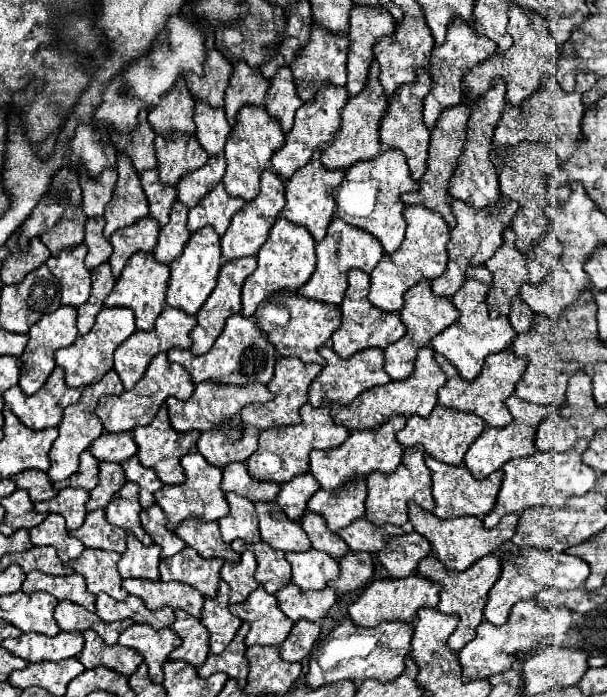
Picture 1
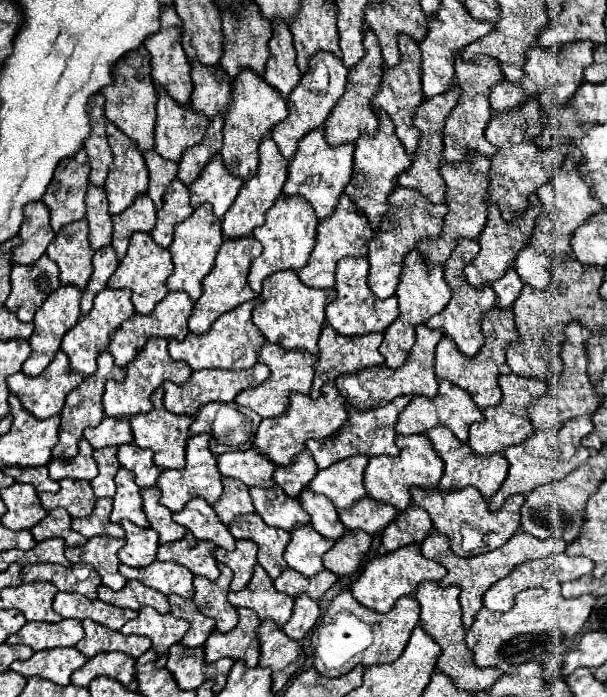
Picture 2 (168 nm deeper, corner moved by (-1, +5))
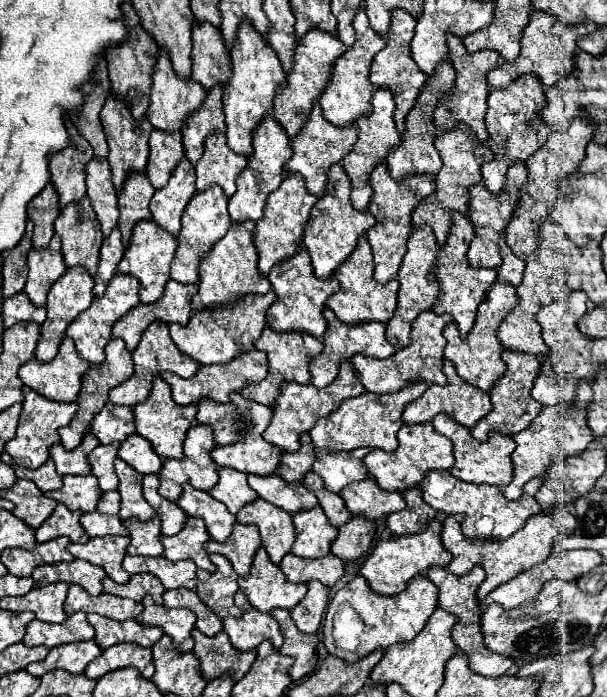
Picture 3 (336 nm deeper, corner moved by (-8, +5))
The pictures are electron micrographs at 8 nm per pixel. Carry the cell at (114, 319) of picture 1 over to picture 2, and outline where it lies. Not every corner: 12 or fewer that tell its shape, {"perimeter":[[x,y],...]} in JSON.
{"perimeter":[[104,288],[62,338],[70,368],[96,372],[110,334],[134,312],[130,290]]}

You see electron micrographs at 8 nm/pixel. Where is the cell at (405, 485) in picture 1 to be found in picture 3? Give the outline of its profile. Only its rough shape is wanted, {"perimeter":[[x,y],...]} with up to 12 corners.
{"perimeter":[[431,422],[403,424],[393,452],[363,464],[383,490],[417,486],[453,466],[453,444]]}

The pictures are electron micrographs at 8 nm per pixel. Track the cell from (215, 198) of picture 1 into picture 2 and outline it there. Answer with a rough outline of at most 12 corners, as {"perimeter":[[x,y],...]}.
{"perimeter":[[222,158],[190,184],[190,204],[210,204],[224,218],[244,182]]}

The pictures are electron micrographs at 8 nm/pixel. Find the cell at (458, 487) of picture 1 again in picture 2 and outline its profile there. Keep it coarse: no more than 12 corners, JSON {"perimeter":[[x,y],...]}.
{"perimeter":[[442,426],[428,438],[444,462],[440,492],[478,488],[488,500],[506,480],[502,454],[480,458]]}

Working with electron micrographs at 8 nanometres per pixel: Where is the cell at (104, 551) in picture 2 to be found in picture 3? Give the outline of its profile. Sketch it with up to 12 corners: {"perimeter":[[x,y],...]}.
{"perimeter":[[97,536],[69,544],[75,558],[101,566],[113,582],[127,582],[121,560],[129,536]]}

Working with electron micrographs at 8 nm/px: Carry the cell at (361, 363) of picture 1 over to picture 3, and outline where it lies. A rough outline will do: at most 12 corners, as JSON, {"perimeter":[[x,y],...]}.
{"perimeter":[[323,308],[323,352],[309,362],[311,384],[329,386],[343,360],[395,352],[385,324],[343,324]]}

